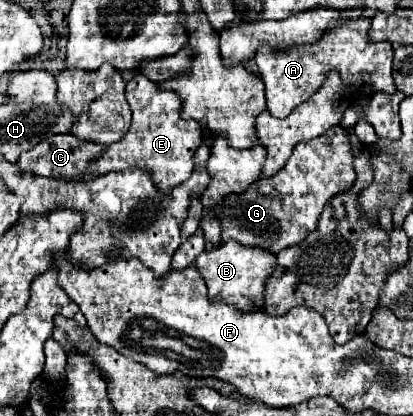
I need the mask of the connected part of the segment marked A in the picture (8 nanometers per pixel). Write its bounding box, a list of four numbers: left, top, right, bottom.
[254,18,396,118]

